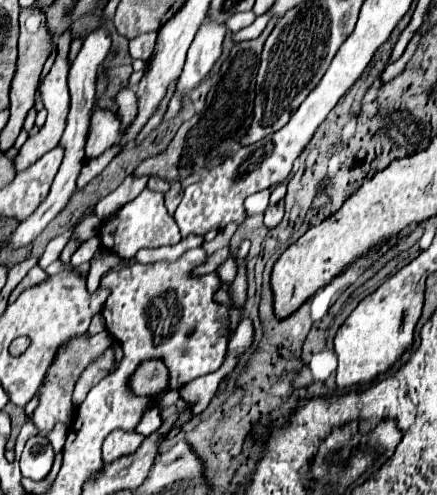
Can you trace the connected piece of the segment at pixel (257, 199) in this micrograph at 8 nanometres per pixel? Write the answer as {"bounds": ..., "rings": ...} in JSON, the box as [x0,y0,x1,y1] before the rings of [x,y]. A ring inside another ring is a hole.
{"bounds":[244,193,270,217],"rings":[[[254,193],[254,195],[250,195],[248,203],[244,203],[244,207],[248,211],[248,217],[256,215],[256,213],[264,213],[264,209],[268,207],[268,197],[270,197],[270,193]]]}

